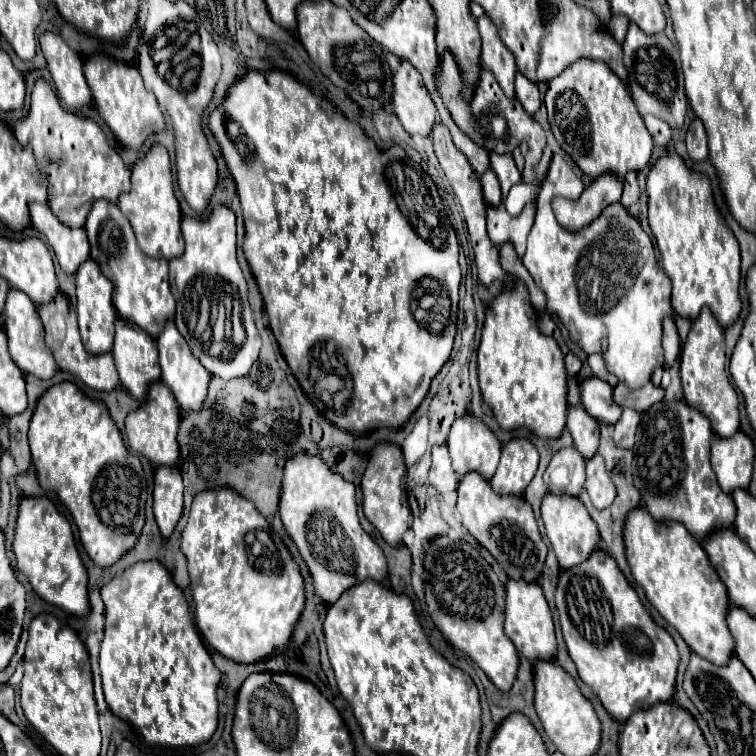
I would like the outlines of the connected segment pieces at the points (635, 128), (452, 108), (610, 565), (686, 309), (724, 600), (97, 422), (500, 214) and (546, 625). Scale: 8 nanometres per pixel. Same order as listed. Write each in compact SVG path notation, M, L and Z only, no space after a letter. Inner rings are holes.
M580 60L568 66L560 76L556 76L550 82L550 88L544 96L544 104L548 108L548 122L550 122L552 134L556 136L564 152L580 166L580 170L586 176L598 178L604 172L614 172L624 178L626 172L630 170L638 172L648 164L652 154L652 136L648 134L644 120L640 118L626 84L604 62Z
M442 58L442 64L436 70L436 88L442 96L444 106L448 106L448 112L452 114L456 126L460 126L460 130L464 130L464 134L468 134L472 142L486 148L488 152L510 154L522 140L546 140L542 126L522 110L516 98L506 98L494 74L486 68L480 68L480 82L476 84L470 102L464 102L464 98L460 98L460 70L456 70L456 64L452 64L450 60L446 62Z
M596 550L582 564L562 570L556 588L556 608L564 642L572 662L578 668L580 680L594 690L610 716L614 716L618 722L626 722L638 708L646 710L656 702L668 702L672 698L680 660L676 644L672 636L652 620L610 554Z
M670 152L660 158L650 174L646 184L648 194L648 222L656 236L656 244L660 250L660 260L664 264L666 274L672 280L672 308L678 316L696 320L700 310L708 306L722 328L730 326L740 314L740 246L732 230L728 230L716 202L710 178L706 174L692 172L680 154Z
M634 510L628 514L628 522L624 524L624 546L628 554L628 564L632 570L634 580L644 588L650 604L660 612L660 616L678 630L678 634L686 640L692 652L704 656L708 662L716 666L724 666L728 658L732 656L734 638L726 626L724 614L728 610L728 594L724 584L720 582L716 570L710 566L706 552L702 550L702 544L688 534L688 530L682 524L676 522L656 522L648 510Z
M60 382L56 386L52 386L38 402L36 406L36 412L32 416L32 422L30 422L30 450L32 450L32 462L36 466L36 472L38 472L38 480L40 480L40 486L44 490L54 490L60 500L64 502L64 506L70 510L76 526L78 526L78 532L80 532L80 542L84 546L84 550L88 552L88 556L98 564L98 566L112 566L114 562L120 560L122 554L126 554L138 540L140 532L142 532L142 526L144 526L144 504L146 504L146 480L144 480L144 474L142 474L142 464L136 456L132 456L126 446L124 446L124 440L108 412L108 406L102 402L102 400L90 400L88 396L84 396L84 392L78 390L76 384L72 382Z
M500 204L494 210L486 210L486 214L488 214L488 236L492 238L492 242L496 246L504 242L512 242L518 256L522 256L526 250L528 230L532 230L534 208L524 208L518 218L512 218L504 210L504 204Z
M508 580L506 582L506 620L504 632L514 642L518 654L526 656L528 660L552 660L556 654L556 638L554 638L554 620L544 598L542 588L536 582L520 582Z

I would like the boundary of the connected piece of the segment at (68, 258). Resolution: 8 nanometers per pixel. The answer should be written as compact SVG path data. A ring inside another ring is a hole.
M32 202L28 206L30 210L30 220L32 224L46 236L48 244L52 246L60 268L66 274L76 274L78 266L88 260L88 238L84 234L84 228L70 228L70 226L62 226L56 216L52 214L52 210L46 204L38 204Z

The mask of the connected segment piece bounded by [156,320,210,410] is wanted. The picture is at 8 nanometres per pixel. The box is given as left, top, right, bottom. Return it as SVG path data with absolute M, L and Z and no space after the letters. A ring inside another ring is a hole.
M168 320L162 330L162 340L158 338L158 352L160 352L160 366L162 366L162 382L172 390L176 396L176 402L184 410L200 410L204 398L206 398L206 388L210 382L210 372L198 362L198 358L192 354L186 338L176 330L176 324Z

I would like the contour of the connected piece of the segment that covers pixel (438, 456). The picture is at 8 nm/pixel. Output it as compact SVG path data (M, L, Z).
M434 446L432 448L430 484L440 494L450 494L450 492L454 492L458 488L458 478L456 478L456 472L452 470L452 462L450 462L446 446Z

